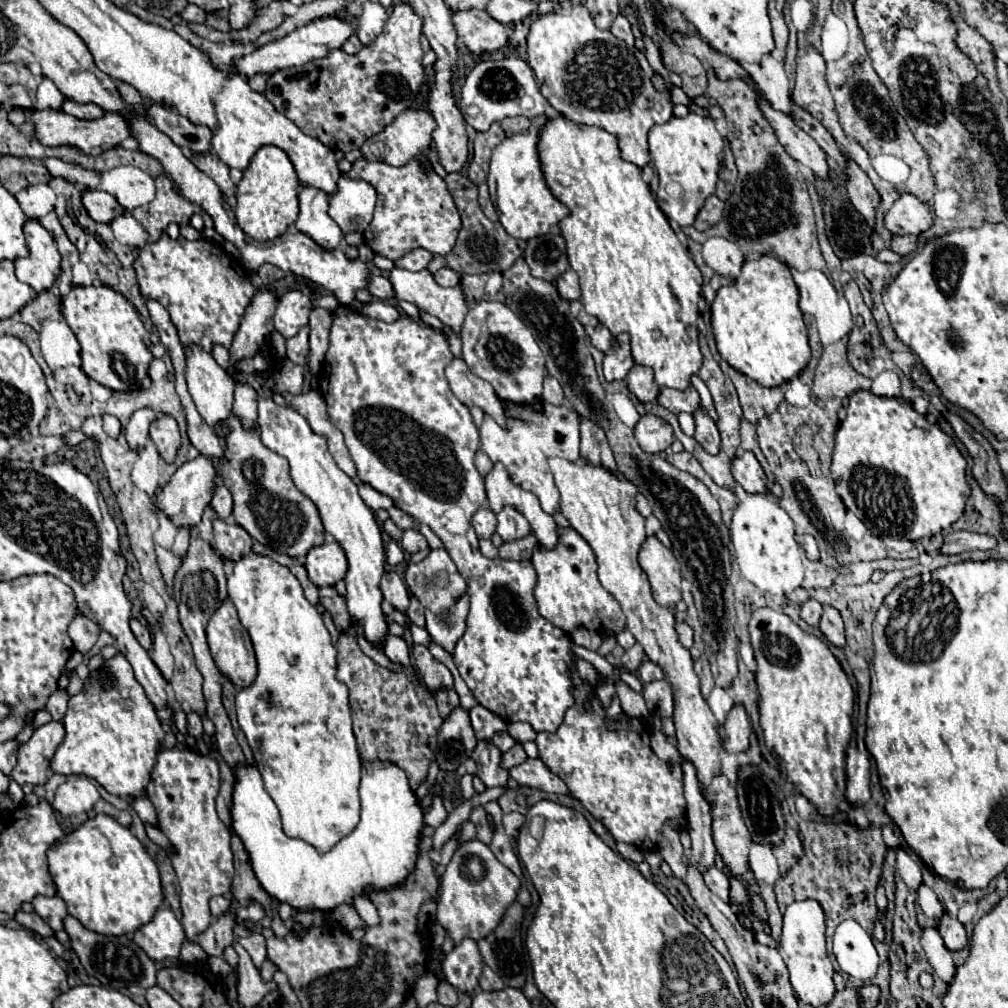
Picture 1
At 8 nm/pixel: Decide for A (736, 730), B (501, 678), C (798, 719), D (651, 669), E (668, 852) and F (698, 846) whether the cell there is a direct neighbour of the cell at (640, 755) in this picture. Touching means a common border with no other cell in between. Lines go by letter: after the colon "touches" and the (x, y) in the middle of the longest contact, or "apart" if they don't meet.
A: apart
B: touches (564, 714)
C: apart
D: apart
E: touches (661, 831)
F: touches (683, 794)

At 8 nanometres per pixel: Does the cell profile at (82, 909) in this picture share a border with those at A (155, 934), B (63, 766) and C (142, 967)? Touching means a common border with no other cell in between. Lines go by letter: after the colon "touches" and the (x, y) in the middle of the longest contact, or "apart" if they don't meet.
A: touches (147, 922)
B: apart
C: touches (93, 930)

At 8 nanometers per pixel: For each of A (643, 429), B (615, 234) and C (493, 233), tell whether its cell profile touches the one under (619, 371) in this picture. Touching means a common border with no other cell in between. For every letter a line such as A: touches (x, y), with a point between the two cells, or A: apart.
A: apart
B: touches (630, 343)
C: apart

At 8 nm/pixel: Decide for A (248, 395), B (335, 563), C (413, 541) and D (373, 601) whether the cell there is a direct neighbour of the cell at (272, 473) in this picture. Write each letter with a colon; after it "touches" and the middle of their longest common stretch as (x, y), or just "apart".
A: touches (243, 423)
B: touches (314, 546)
C: apart
D: touches (292, 478)

